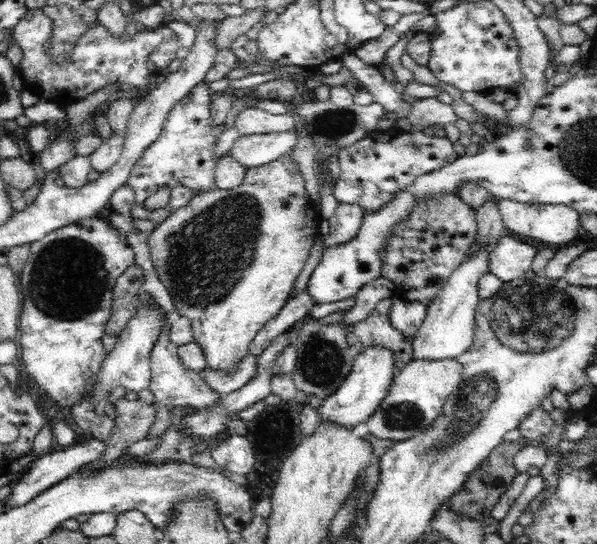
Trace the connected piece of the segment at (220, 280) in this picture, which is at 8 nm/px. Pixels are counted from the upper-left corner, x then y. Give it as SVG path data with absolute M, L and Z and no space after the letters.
M288 154L280 156L277 160L247 169L244 181L231 190L211 190L211 192L203 192L197 194L186 206L179 208L176 212L170 213L162 222L156 225L148 238L150 253L152 256L154 270L158 274L159 279L167 288L175 303L175 317L185 316L191 321L193 338L195 342L201 346L205 357L207 357L206 369L209 371L223 371L223 374L234 371L236 364L248 355L249 344L253 342L253 338L257 336L257 332L269 322L288 300L289 294L292 292L293 284L299 276L305 261L309 258L309 250L315 242L315 235L323 228L323 221L320 213L317 211L313 200L307 194L305 188L305 178L301 175L297 163L289 157Z

